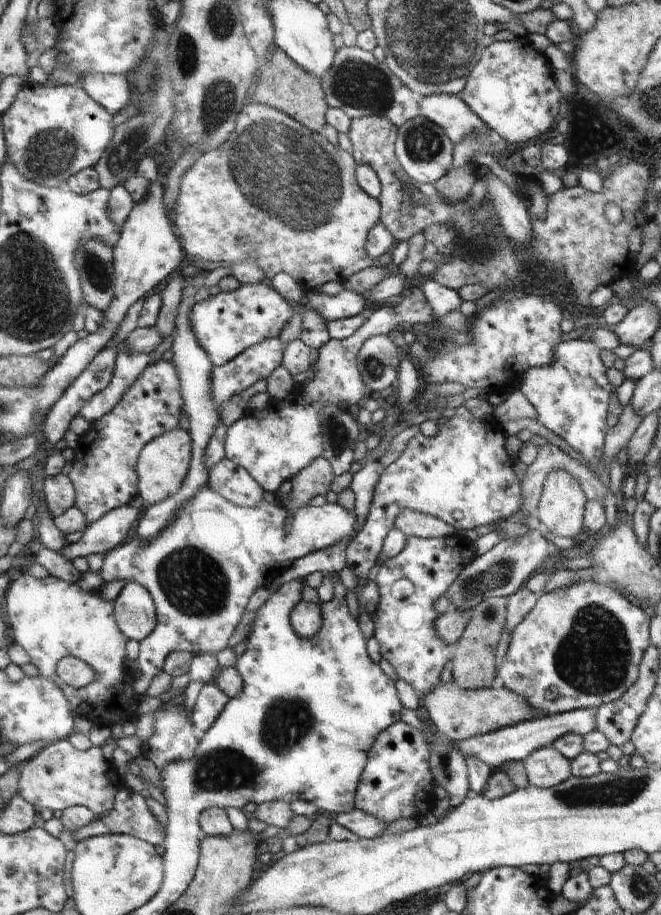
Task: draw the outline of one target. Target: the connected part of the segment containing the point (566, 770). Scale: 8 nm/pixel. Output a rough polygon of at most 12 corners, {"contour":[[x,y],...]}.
{"contour":[[553,746],[523,763],[532,787],[572,777],[570,760]]}

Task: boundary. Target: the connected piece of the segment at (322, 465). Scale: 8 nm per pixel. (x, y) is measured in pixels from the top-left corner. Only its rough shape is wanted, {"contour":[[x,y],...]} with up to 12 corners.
{"contour":[[323,456],[290,479],[280,504],[292,514],[327,494],[335,477]]}

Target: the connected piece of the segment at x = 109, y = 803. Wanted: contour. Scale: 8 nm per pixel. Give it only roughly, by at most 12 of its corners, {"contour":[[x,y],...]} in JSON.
{"contour":[[56,741],[20,766],[46,815],[111,814],[124,778],[102,747]]}

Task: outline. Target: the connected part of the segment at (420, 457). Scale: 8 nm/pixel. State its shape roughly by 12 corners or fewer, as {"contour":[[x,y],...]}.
{"contour":[[490,421],[418,432],[346,548],[356,595],[402,510],[457,530],[506,520],[522,486]]}

